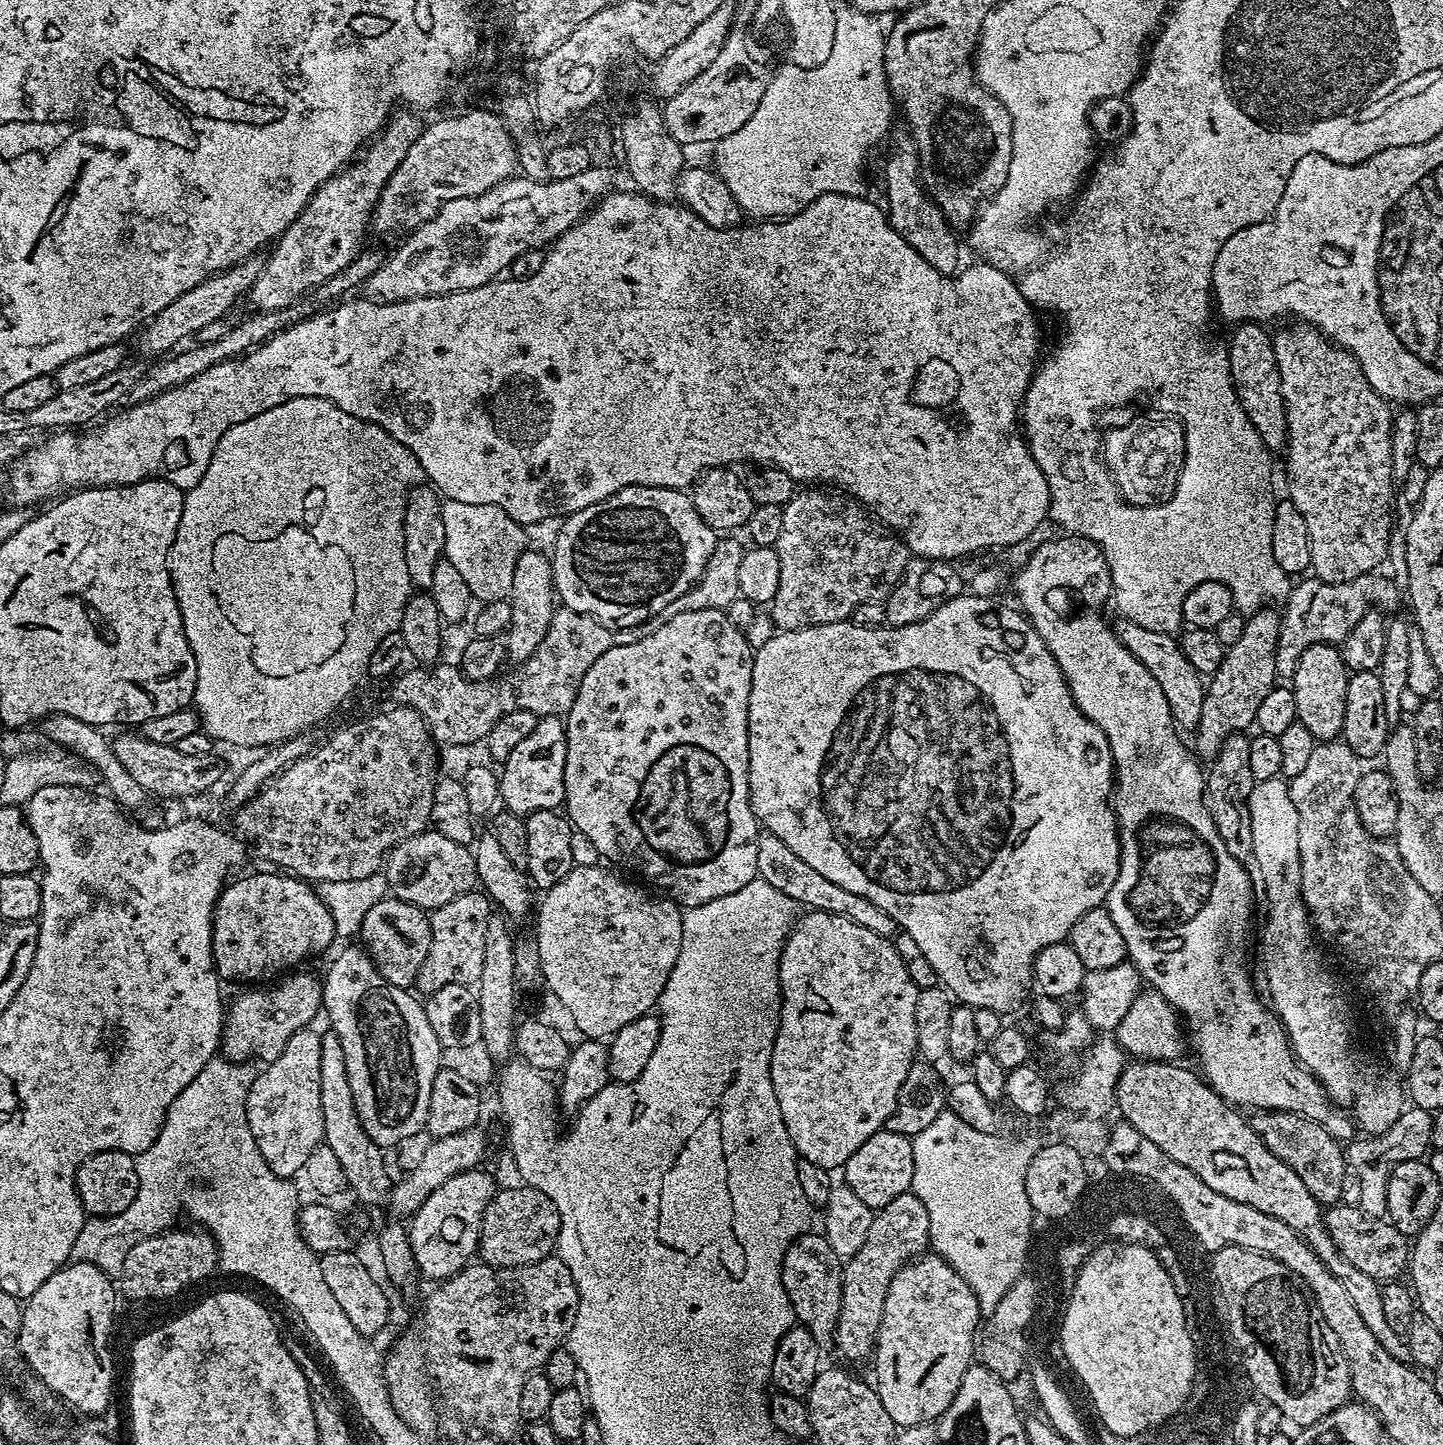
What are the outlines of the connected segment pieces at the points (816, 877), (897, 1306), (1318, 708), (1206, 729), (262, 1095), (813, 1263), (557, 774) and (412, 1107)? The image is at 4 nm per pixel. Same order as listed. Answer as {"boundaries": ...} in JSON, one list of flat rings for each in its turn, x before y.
{"boundaries":[[[767,830,761,831,758,838,758,866,756,874,759,879,770,882,774,890,782,890,786,898,790,898,797,906,813,912,825,912,846,918,850,922,858,922,858,926,866,926,873,934,878,934,882,938,892,940,897,935,898,929,894,918,886,914,886,910,878,910,870,898,862,898,862,894,853,894,851,890,838,886,838,882,830,882,830,878,825,878,823,874,818,874,814,866,809,866,807,862,802,862,782,838,778,838,774,833]],[[925,1254,900,1268,886,1294,874,1349,874,1387,897,1429,936,1422,944,1415,966,1370,973,1367,981,1328,978,1298,954,1266,938,1255]],[[1315,644,1302,654,1296,673,1290,678,1290,687,1296,703,1296,718,1306,726,1318,742,1337,739,1343,733,1346,718,1346,686,1350,673,1342,662,1339,647]],[[1265,606,1245,619,1242,638,1238,638,1238,642,1234,642,1234,646,1225,651,1222,666,1207,681,1202,716,1194,731,1194,752,1201,761,1212,761,1226,738,1248,730,1244,728,1251,729,1255,725,1262,698,1266,698,1266,694,1270,694,1270,690,1277,687,1276,647,1281,613,1275,612,1276,610,1275,607]],[[303,1028,278,1058,267,1061,265,1072,255,1073,246,1098,246,1118,250,1122,250,1134,266,1158,266,1166,274,1174,296,1178,304,1171,304,1163,311,1151,324,1139,322,1126,322,1101,318,1078,322,1071,321,1033]],[[809,1230,793,1240,782,1262,782,1286,792,1303,792,1315,799,1327,808,1328,814,1342,831,1345,836,1335,838,1314,842,1310,844,1270,842,1257,830,1250,830,1242,819,1231]],[[541,716,534,730,502,762,500,804,516,816,527,818,538,810,556,810,564,804,566,724,559,716]],[[363,947,344,948,332,960,332,965,328,968,328,973,322,976,322,987,324,990,323,1011,328,1012,328,1020,331,1031,335,1032,342,1044,342,1054,346,1056,346,1078,350,1082,350,1091,354,1094,354,1106,358,1118,362,1122,362,1126,366,1130,366,1134,379,1144,381,1149,388,1150,388,1147,399,1146,404,1140,412,1134,418,1134,426,1128,428,1122,428,1107,430,1106,430,1086,434,1086,434,1078,440,1073,442,1061,442,1049,438,1038,434,1038,434,1029,430,1027,430,1022,426,1022,426,1014,424,1013,423,1003,411,991,395,988,392,984,386,982,386,978,382,978,382,974,374,966,374,962,368,957,367,951]]]}

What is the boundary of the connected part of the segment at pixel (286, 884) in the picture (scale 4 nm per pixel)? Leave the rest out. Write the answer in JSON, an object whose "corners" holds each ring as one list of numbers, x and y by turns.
{"corners":[[276,870,253,872,253,876,244,876,241,880,233,879,216,900,216,908,212,912,212,962,216,965,217,973,225,977,228,975,232,980,268,982,303,965,300,963,307,956,316,956,319,952,326,951,332,940,337,939,336,927,319,891,309,881,291,874,281,874]]}

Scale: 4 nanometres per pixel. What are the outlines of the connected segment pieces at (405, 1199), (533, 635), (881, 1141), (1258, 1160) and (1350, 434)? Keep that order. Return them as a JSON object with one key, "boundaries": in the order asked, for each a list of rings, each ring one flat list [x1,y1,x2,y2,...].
{"boundaries":[[[477,1126,462,1130,458,1134,435,1137,432,1145,427,1147,426,1154,423,1155,418,1168,405,1171,400,1176,401,1180,397,1179,393,1183,390,1193,390,1205,392,1204,392,1212,396,1215,393,1217,411,1217,412,1213,419,1210,426,1202,426,1198,430,1198,430,1194,434,1194,434,1190,438,1190,438,1186,442,1186,442,1182,463,1172,468,1172,471,1168,480,1168,484,1160,484,1132,482,1128]],[[525,550,518,558,518,566,514,566,514,582,508,592,510,602,510,626,503,638,506,642,508,660,513,665,525,664,538,650,542,638,546,638,546,630,550,630,550,618,558,607,556,588,552,584,552,562,547,555]],[[881,1130,875,1132,850,1158,842,1169,843,1183,858,1194,874,1210,890,1206,899,1192,907,1192,912,1187,912,1141,907,1136,896,1136,893,1132]],[[1142,1060,1125,1063,1121,1076,1117,1080,1115,1107,1124,1116,1123,1119,1138,1134,1146,1134,1162,1154,1174,1158,1186,1166,1210,1190,1240,1202,1246,1206,1254,1206,1254,1210,1262,1210,1290,1226,1318,1254,1318,1258,1342,1282,1350,1302,1358,1309,1362,1322,1382,1342,1387,1353,1392,1354,1403,1364,1411,1361,1411,1350,1405,1337,1394,1334,1394,1329,1386,1323,1382,1310,1381,1281,1370,1278,1370,1274,1362,1274,1358,1266,1350,1266,1346,1258,1334,1246,1328,1233,1325,1213,1322,1205,1316,1201,1314,1194,1306,1190,1302,1178,1286,1166,1254,1134,1247,1119,1233,1105,1227,1104,1217,1092,1203,1080,1195,1071,1179,1068,1176,1062,1162,1060]],[[1292,322,1289,328,1284,328,1280,333,1272,336,1272,349,1274,358,1278,366,1280,375,1280,386,1282,388,1282,398,1284,399,1284,410,1286,414,1286,426,1288,427,1288,440,1286,443,1286,453,1288,452,1288,492,1287,499,1298,506,1298,511,1302,513,1302,518,1306,521,1306,531,1310,534,1310,558,1312,559,1311,571,1315,579,1325,580,1331,584,1341,584,1350,582,1359,576,1367,576,1375,573,1376,568,1388,559,1388,543,1390,542,1391,530,1394,527,1392,521,1392,492,1394,496,1394,481,1391,474,1390,440,1393,419,1393,409,1389,401,1384,400,1370,386,1364,371,1360,369,1360,364,1356,361,1352,353,1341,348,1339,344,1332,343,1319,328,1314,328,1310,324,1303,322]]]}

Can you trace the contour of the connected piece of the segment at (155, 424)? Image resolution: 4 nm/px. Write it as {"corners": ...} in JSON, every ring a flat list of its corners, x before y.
{"corners":[[612,190,601,197,572,228,567,229,556,240,552,241,550,247,544,252,542,266,539,267,536,274,531,274,528,279,514,278,514,280,504,280,505,278,497,278,490,281,489,284,478,286,474,290,462,290,461,292,446,294,445,296,422,296,420,298,410,298,409,300,383,301,369,300,367,298,350,300,352,298,348,298,343,302,333,303,323,310,316,310,320,312,306,317,305,320,303,318,297,319,295,323,289,324,283,331,273,333,263,344,257,344,251,352,237,359,222,360,214,366,210,366,208,370,202,370,202,374,190,378,185,384,180,384,177,388,170,388,153,397,152,400,146,400,141,404,127,405,123,409,125,412,120,412,117,416,109,415,99,425,101,428,97,430,96,436,76,437,77,433,72,430,53,431,49,435,52,437,45,444,37,443,29,448,27,452,23,452,19,460,11,465,10,471,7,473,7,475,9,474,8,484,12,487,11,503,16,506,37,506,36,504,41,503,40,505,43,505,45,502,51,501,69,490,116,488,120,484,137,484,143,480,155,479,165,480,174,486,187,490,197,484,202,478,202,474,206,474,206,466,210,466,214,450,218,446,222,434,226,434,226,430,230,430,230,426,234,426,238,422,246,422,246,418,254,418,254,414,262,414,262,410,270,410,287,400,302,398,303,396,317,396,318,398,326,398,330,402,334,402,338,406,338,410,346,410,346,414,350,414,354,418,362,418,370,421,371,424,378,425,382,430,386,430,386,434,390,434,390,438,402,442,402,446,406,446,410,450,410,454,414,454,414,458,418,458,421,473,427,479,428,476,432,479,429,480,431,487,435,488,444,500,470,502,471,504,497,504,499,508,506,510,506,514,510,514,510,518,517,520,521,526,540,524,543,520,550,519,551,516,557,516,557,518,571,516,573,512,582,510,586,506,594,506,598,502,610,498,610,494,614,494,620,488,625,488,626,486,654,486,655,488,688,490,709,468,736,466,741,462,755,462,778,466,782,470,786,470,786,474,790,474,790,478,803,483,805,480,808,483,805,485,831,486,833,489,851,496,853,500,859,500,861,504,871,509,881,524,887,524,893,532,899,535,908,548,909,553,916,558,956,562,959,561,959,556,968,556,971,552,982,551,983,548,1004,548,1007,544,1020,544,1040,523,1045,523,1049,519,1048,507,1050,506,1050,490,1047,488,1046,478,1042,474,1038,462,1034,462,1034,458,1028,453,1027,443,1023,439,1016,440,1015,434,1012,433,1012,423,1015,420,1017,423,1018,413,1022,408,1024,392,1027,390,1029,382,1032,381,1032,373,1036,371,1038,361,1042,356,1042,351,1040,352,1040,324,1036,321,1036,316,1038,316,1037,309,1033,308,1026,298,1022,298,1019,283,1009,273,1004,272,1001,268,994,267,993,264,975,262,976,264,970,265,969,268,961,267,953,275,940,273,934,266,926,262,925,258,922,258,922,255,918,254,917,250,914,250,914,247,910,246,909,242,906,242,905,238,902,238,892,228,885,209,880,204,876,205,874,201,864,199,863,195,843,196,837,192,831,192,830,194,822,194,814,202,810,202,805,206,798,214,777,219,775,222,748,222,752,224,744,222,734,228,715,228,706,222,702,222,702,218,698,218,698,214,694,214,679,202,651,200,643,192,635,190,629,190,629,192]]}

